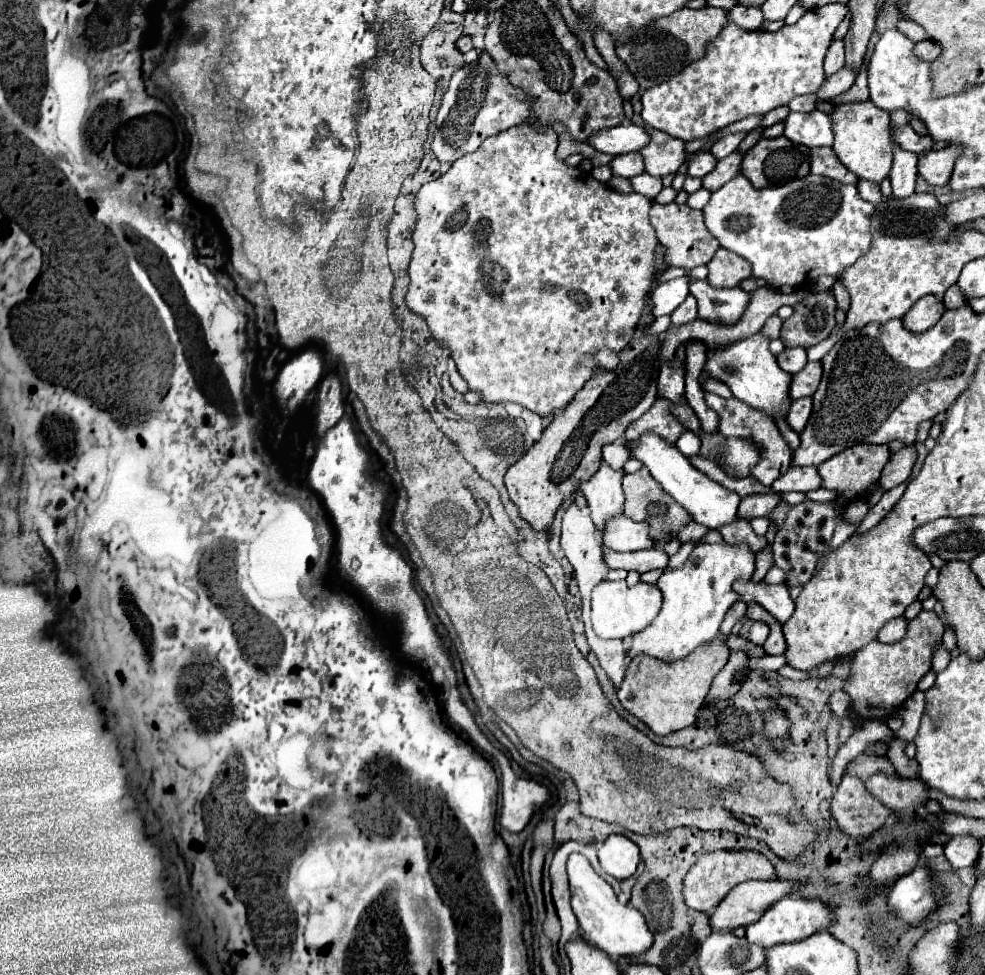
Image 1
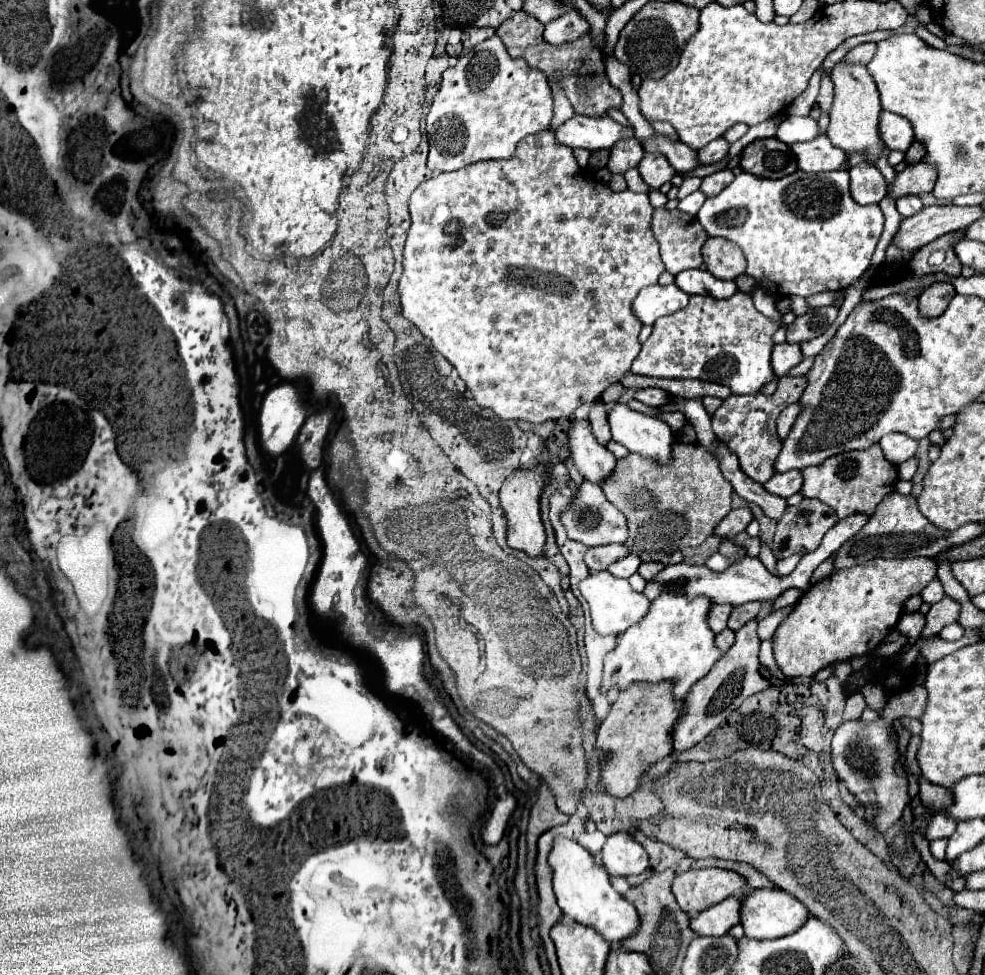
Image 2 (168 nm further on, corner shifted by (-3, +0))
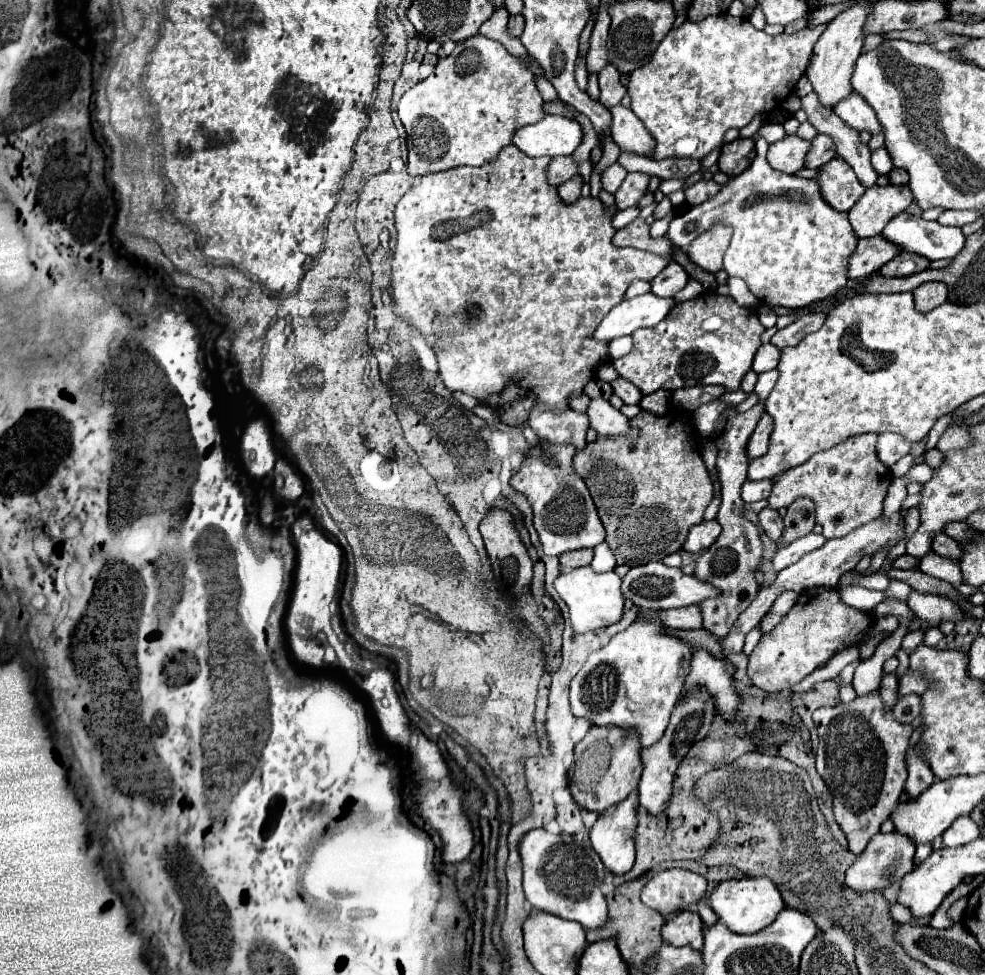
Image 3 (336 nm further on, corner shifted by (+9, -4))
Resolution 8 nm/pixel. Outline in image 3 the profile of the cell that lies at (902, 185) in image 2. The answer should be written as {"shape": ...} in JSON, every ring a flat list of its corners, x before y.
{"shape":[[873,186,857,200,849,212,849,222,857,238,881,234,885,224,901,214,913,200,909,186]]}

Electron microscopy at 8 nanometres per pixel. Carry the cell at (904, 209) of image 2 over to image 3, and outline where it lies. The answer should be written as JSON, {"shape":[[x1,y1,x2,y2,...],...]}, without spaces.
{"shape":[[905,212,895,216,883,228,883,238,893,242,899,252,923,254,927,260,953,260,965,246,961,228,927,222]]}

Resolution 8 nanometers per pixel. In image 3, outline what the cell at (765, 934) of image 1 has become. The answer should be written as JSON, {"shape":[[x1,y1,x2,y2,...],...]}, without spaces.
{"shape":[[767,876,721,882,711,892,709,902,711,902,713,912,719,916,719,920,723,920,729,926,729,930,733,930,737,934,753,934,757,930,763,930,765,926,769,926,777,918,777,914,785,906,777,886]]}

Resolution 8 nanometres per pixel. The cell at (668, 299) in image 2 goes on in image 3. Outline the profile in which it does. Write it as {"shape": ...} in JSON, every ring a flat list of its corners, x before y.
{"shape":[[651,292,623,300,601,320,591,338,599,342,611,342,613,338,633,334,637,328,657,326,673,306,673,298,657,298]]}

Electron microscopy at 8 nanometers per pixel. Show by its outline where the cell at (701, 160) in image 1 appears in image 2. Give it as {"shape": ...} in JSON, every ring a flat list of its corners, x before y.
{"shape":[[657,134,655,138,647,140,643,144,645,150,649,152,661,152,667,156,667,160,671,162,671,166,677,170,677,172,691,172,695,170,697,166,701,166,701,162,695,162,695,150,691,150,689,146,683,146,683,142,673,142,661,134]]}

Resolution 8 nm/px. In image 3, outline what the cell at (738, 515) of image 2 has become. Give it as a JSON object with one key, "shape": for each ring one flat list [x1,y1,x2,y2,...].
{"shape":[[715,520,695,524,695,526,689,530,689,536,687,536,685,544,683,544,683,550,687,550,687,552,707,550,707,546,711,546,711,542,717,540,719,532,721,532,721,526,719,526]]}

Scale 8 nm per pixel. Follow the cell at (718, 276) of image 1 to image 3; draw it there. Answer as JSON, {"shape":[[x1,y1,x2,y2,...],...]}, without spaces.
{"shape":[[713,224,709,230,705,230,701,236,693,240,693,244,687,248,687,254,691,256,691,262,701,266,703,270,715,274,723,268,723,254,729,246,733,228,727,224]]}

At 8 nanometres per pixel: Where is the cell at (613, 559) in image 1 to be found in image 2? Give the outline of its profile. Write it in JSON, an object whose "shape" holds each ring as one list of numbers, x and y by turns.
{"shape":[[621,544,597,546,597,548,589,548,587,550,585,564,589,566,591,572,599,572,599,570,607,570,607,566,611,566,617,560,623,560,629,554,631,552,627,550,627,546,621,546]]}

